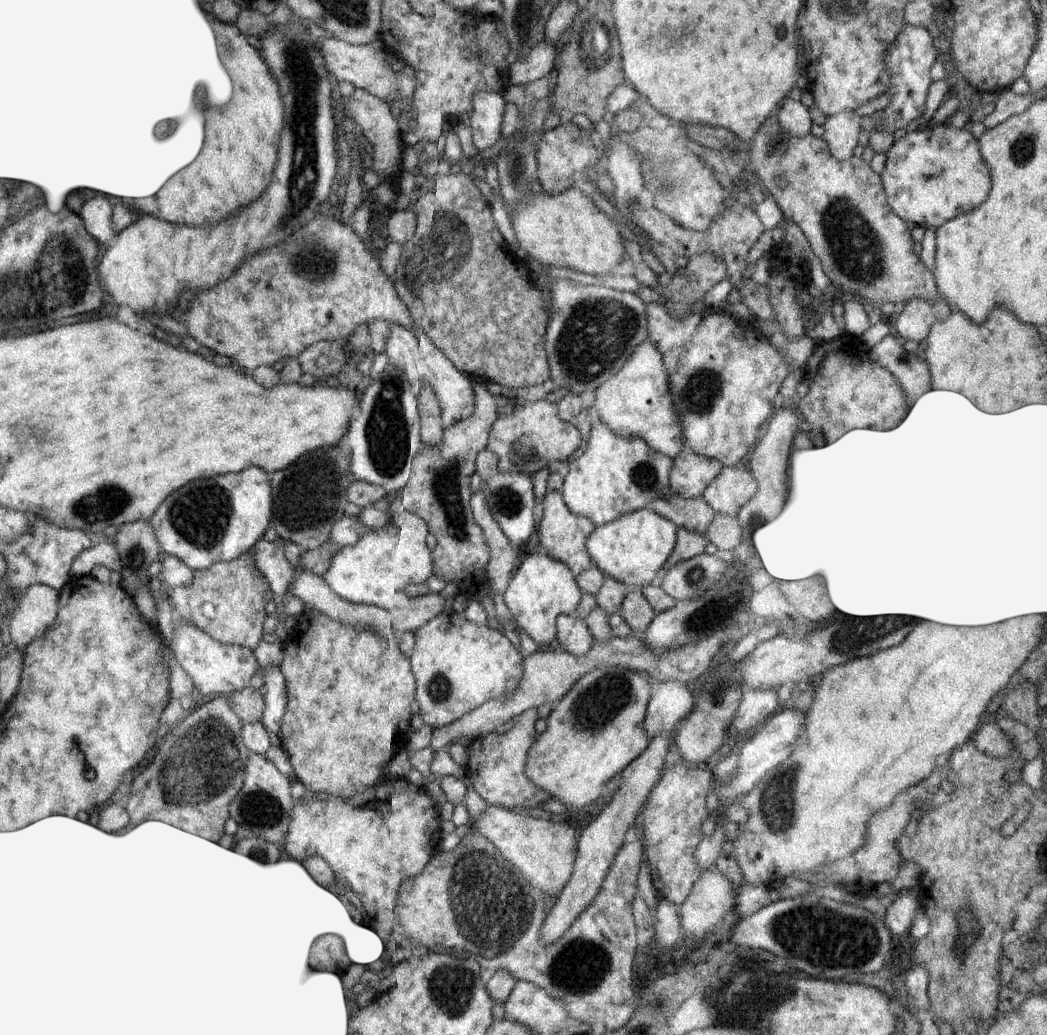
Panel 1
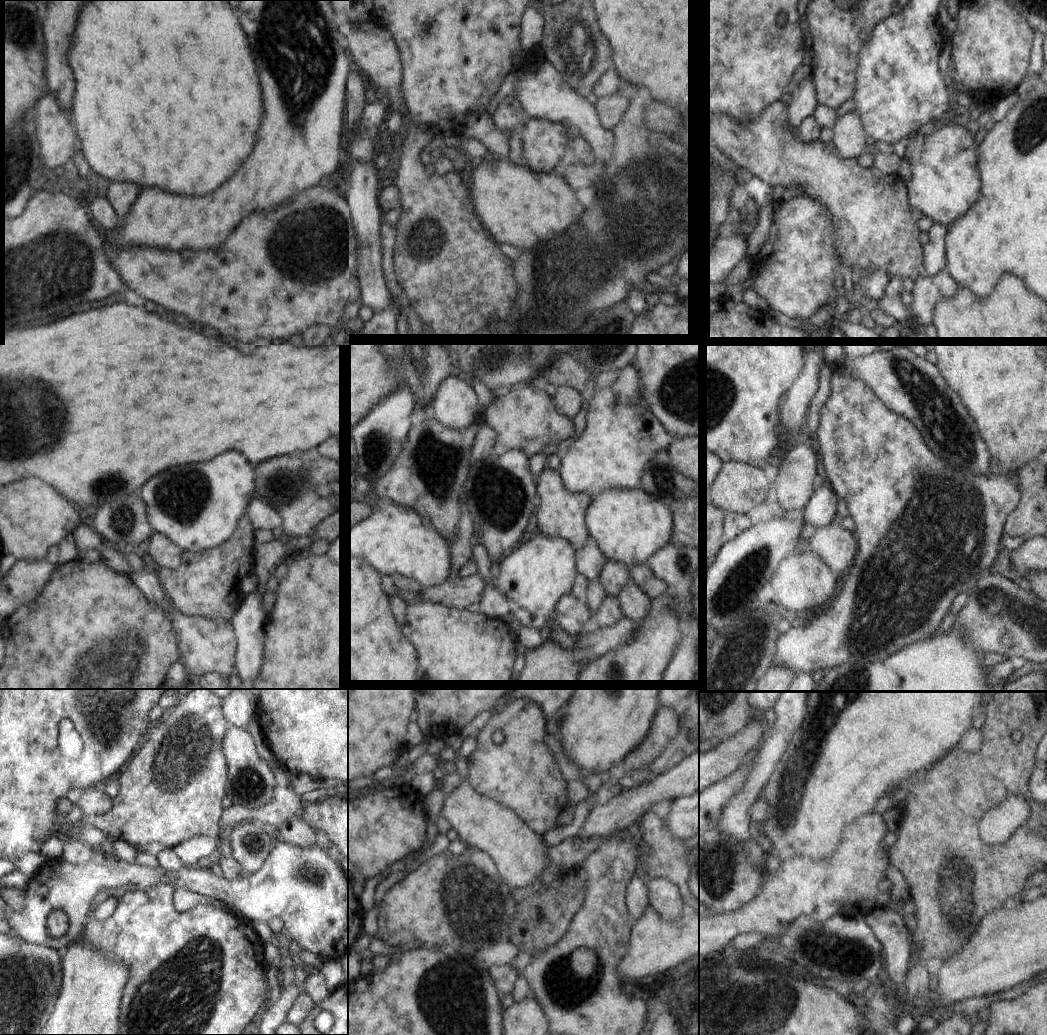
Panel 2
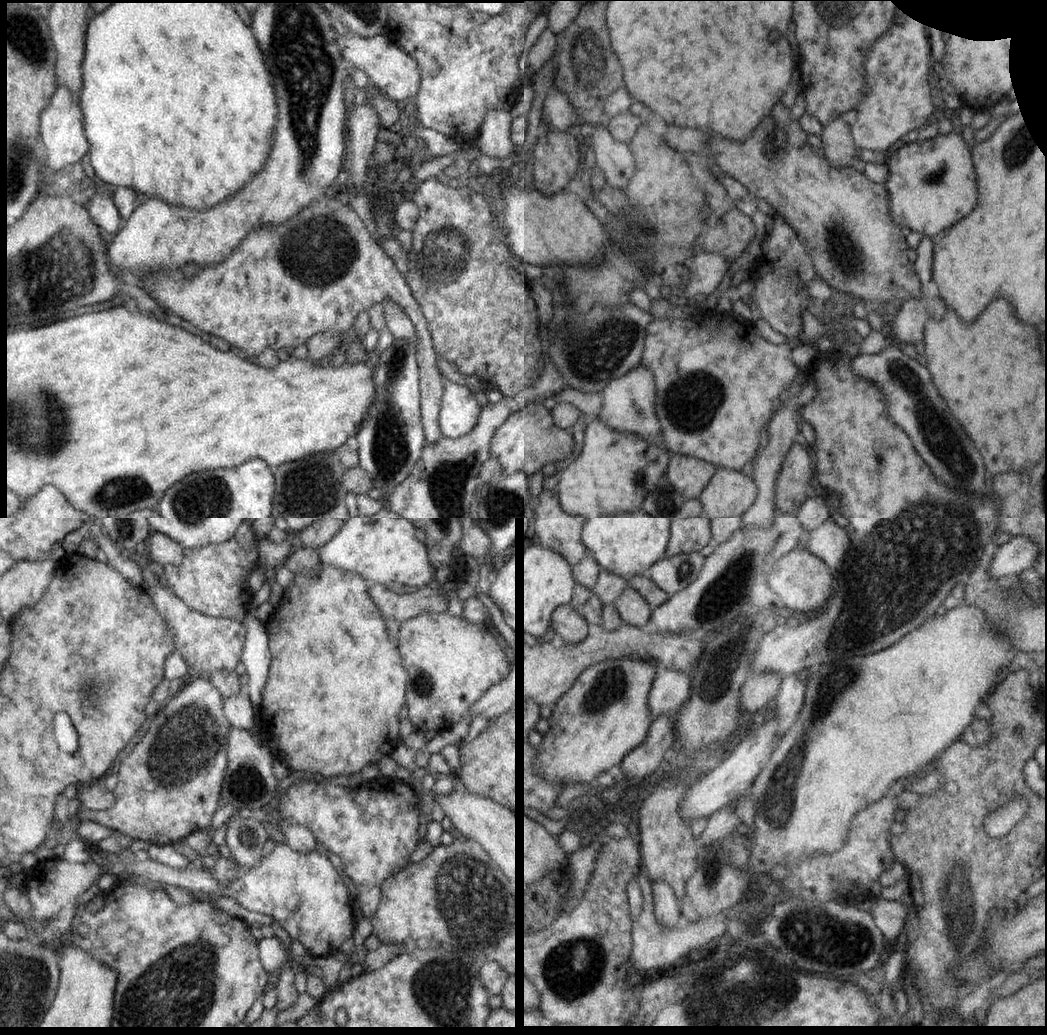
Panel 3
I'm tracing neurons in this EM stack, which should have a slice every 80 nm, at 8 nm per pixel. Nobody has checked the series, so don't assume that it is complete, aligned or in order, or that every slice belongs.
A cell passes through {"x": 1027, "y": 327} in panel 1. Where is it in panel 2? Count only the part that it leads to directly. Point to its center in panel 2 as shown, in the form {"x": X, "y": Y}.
{"x": 996, "y": 357}

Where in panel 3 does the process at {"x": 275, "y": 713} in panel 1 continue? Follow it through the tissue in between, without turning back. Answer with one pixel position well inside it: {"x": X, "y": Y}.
{"x": 257, "y": 656}

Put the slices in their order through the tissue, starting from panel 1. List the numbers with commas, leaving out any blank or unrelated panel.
1, 3, 2

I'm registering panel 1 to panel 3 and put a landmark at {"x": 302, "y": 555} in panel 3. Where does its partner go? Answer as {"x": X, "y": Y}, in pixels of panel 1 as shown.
{"x": 311, "y": 573}

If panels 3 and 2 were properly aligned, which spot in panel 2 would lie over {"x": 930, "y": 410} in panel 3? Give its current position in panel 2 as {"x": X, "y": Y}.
{"x": 940, "y": 409}

